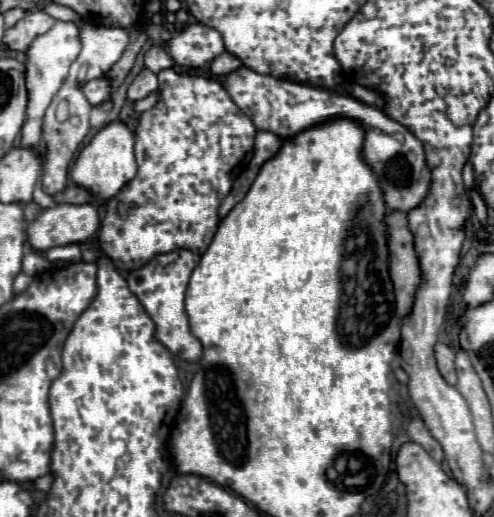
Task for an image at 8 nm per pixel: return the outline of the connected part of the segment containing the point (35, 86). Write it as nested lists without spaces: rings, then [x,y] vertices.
[[[55,22],[55,26],[37,36],[29,48],[25,50],[25,86],[27,86],[27,120],[23,124],[21,130],[21,140],[19,146],[21,148],[31,148],[39,158],[43,158],[43,150],[41,150],[41,120],[43,114],[53,98],[53,94],[61,88],[61,84],[65,82],[65,76],[69,74],[69,66],[71,62],[77,58],[81,50],[81,42],[77,36],[77,26],[73,22]]]

